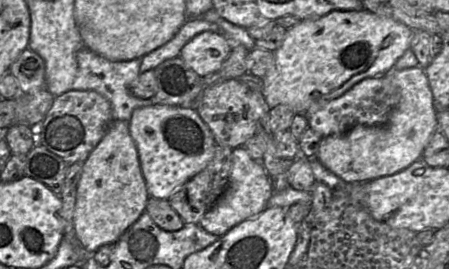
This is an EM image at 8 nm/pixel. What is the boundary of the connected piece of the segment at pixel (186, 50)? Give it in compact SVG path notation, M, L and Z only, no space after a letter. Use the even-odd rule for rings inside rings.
M204 31L186 43L179 56L203 78L217 72L231 50L232 42L223 34Z

